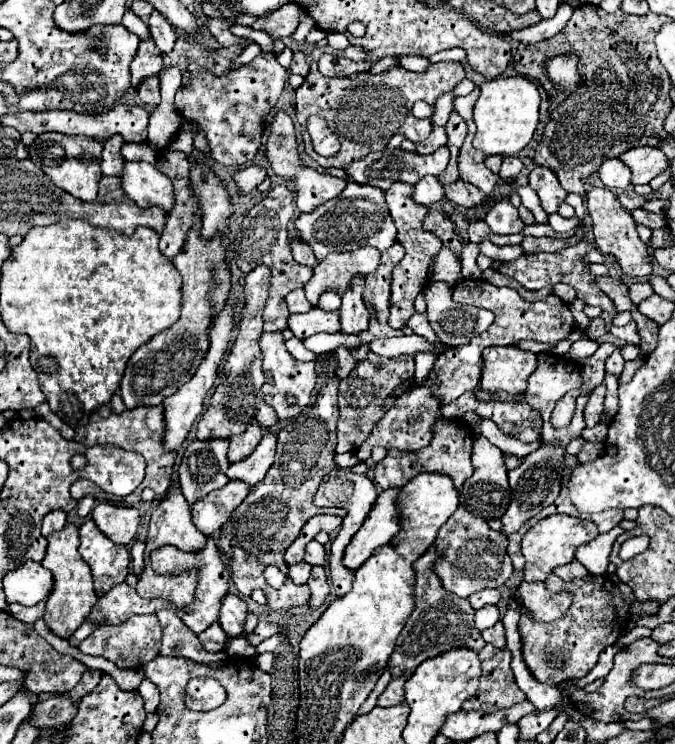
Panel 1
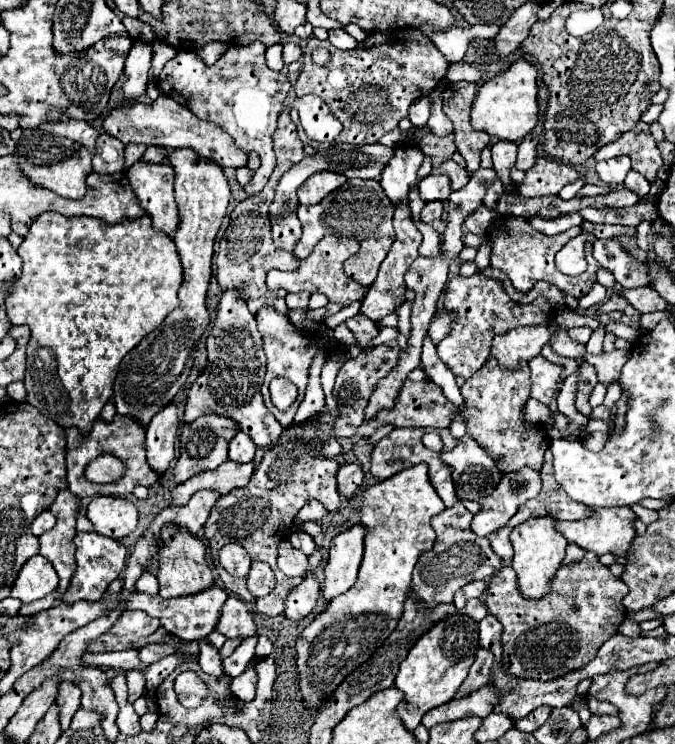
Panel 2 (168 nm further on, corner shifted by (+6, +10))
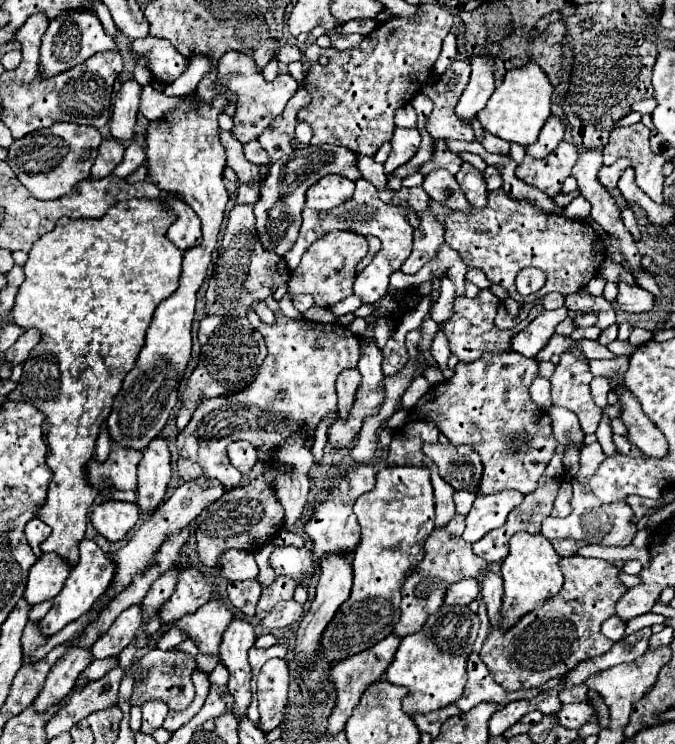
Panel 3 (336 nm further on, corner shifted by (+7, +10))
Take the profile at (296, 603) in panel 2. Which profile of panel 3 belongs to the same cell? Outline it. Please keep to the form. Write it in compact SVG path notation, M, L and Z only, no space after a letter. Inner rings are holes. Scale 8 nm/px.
M286 600L286 602L280 602L276 604L262 620L260 624L266 628L266 630L280 630L280 628L286 628L294 622L298 622L302 618L302 604L298 604L296 600Z

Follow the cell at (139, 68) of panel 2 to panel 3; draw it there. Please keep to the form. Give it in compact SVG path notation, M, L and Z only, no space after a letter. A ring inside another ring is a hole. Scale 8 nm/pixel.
M134 80L124 82L116 96L116 104L110 120L110 132L118 142L132 140L134 124L138 116L138 104L140 104L140 84L136 84Z

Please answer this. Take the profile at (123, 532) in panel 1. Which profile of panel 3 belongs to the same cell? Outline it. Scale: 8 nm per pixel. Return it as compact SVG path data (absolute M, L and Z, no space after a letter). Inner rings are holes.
M106 500L94 508L92 526L106 540L116 542L116 540L122 540L134 528L134 524L138 522L138 516L140 516L140 510L134 502Z

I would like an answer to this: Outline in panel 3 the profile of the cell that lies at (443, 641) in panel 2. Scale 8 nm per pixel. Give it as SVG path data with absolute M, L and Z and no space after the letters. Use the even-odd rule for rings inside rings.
M442 606L440 614L432 614L428 622L424 622L424 630L406 636L398 650L396 658L388 666L386 678L390 684L406 686L408 696L402 706L404 712L432 712L442 706L456 702L466 684L466 662L472 652L480 620L468 606Z

